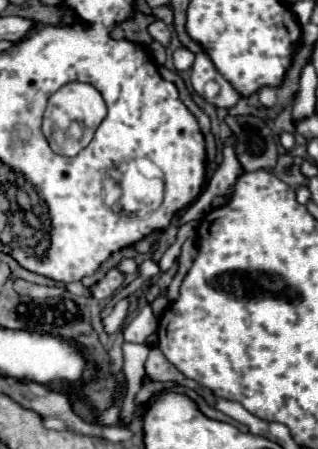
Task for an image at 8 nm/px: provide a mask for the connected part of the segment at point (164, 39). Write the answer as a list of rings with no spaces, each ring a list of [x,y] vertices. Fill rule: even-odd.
[[[163,21],[151,23],[151,25],[149,25],[149,33],[151,33],[151,37],[153,37],[155,41],[159,41],[163,47],[169,47],[169,43],[171,43],[171,31],[169,31],[169,27],[167,27]]]

